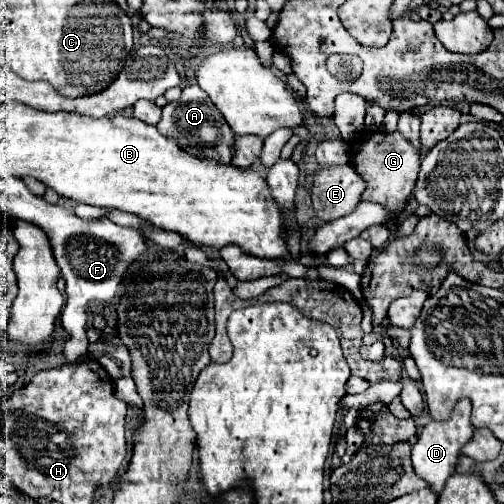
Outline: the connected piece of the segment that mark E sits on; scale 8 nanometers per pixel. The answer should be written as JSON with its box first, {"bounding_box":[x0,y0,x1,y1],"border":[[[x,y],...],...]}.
{"bounding_box":[311,165,365,221],"border":[[[353,165],[321,169],[311,189],[313,209],[321,221],[333,221],[341,215],[349,215],[361,201],[363,191],[365,181],[357,175]]]}

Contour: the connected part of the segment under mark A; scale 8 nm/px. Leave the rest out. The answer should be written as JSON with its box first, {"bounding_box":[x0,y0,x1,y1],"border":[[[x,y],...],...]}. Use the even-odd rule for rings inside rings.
{"bounding_box":[157,85,233,163],"border":[[[189,85],[183,89],[183,95],[175,103],[167,103],[163,107],[163,117],[157,123],[161,135],[175,139],[177,145],[193,157],[213,159],[215,163],[231,163],[233,159],[233,131],[225,123],[225,117],[211,103],[207,93],[199,85]],[[213,141],[213,143],[209,143]]]}

